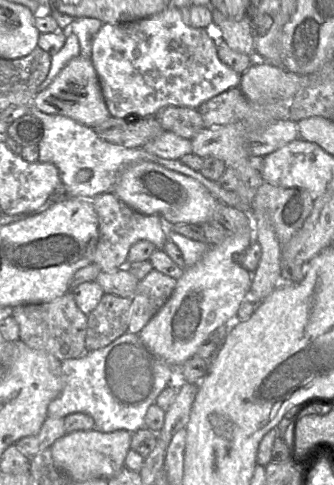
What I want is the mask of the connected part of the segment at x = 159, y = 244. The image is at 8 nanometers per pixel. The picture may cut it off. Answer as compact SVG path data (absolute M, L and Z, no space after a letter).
M103 193L92 199L99 220L99 240L93 263L102 271L115 271L128 262L130 248L141 240L152 242L157 249L162 249L169 240L167 225L157 215L138 212L120 200L114 193Z

